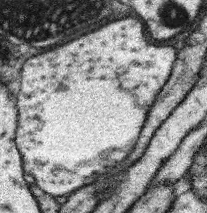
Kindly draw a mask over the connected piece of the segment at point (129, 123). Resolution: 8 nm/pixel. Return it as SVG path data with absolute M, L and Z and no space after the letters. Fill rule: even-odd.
M124 18L124 20L112 22L112 24L108 24L108 26L100 28L100 30L96 30L96 32L92 32L92 34L88 34L88 36L82 36L82 38L78 38L78 40L74 40L74 42L68 42L68 44L64 44L64 46L60 46L60 48L54 48L54 50L50 50L50 52L44 52L44 54L38 54L38 56L30 58L30 60L24 64L24 72L22 72L22 92L20 92L20 96L18 96L18 104L20 104L20 136L18 136L18 144L20 144L20 152L24 152L24 164L28 164L28 172L32 172L32 174L38 178L38 184L40 184L39 187L42 188L42 190L53 194L54 197L68 197L69 195L72 195L72 192L76 192L76 190L80 190L80 188L86 188L86 186L109 174L108 167L107 170L104 167L105 159L110 152L129 152L130 154L136 149L146 120L148 120L148 114L151 112L152 107L154 107L156 98L158 98L160 92L162 92L162 88L164 88L168 80L171 79L175 64L176 48L172 48L172 46L156 46L156 44L150 44L150 40L148 40L148 36L146 36L146 24L140 22L140 20L136 20L136 18Z

